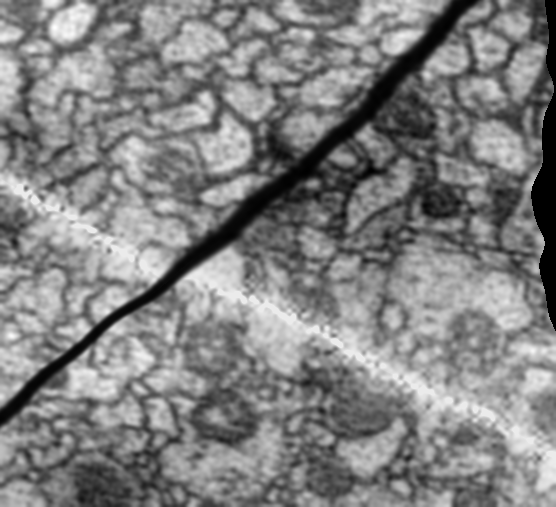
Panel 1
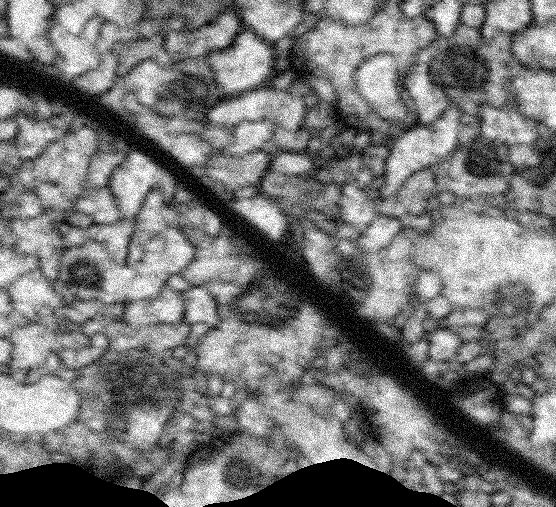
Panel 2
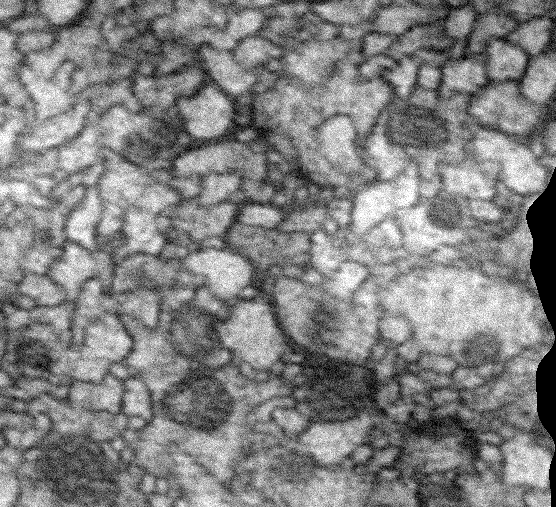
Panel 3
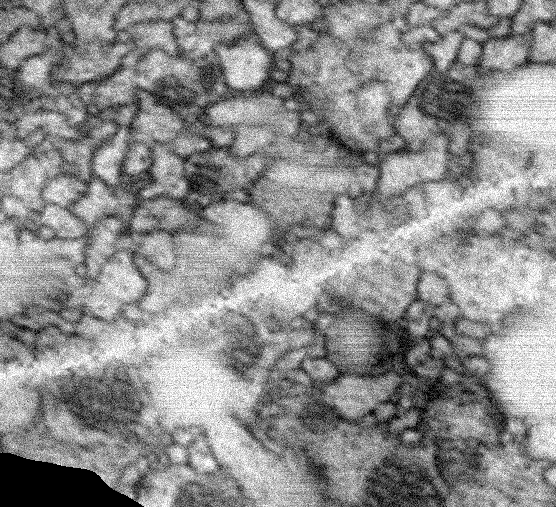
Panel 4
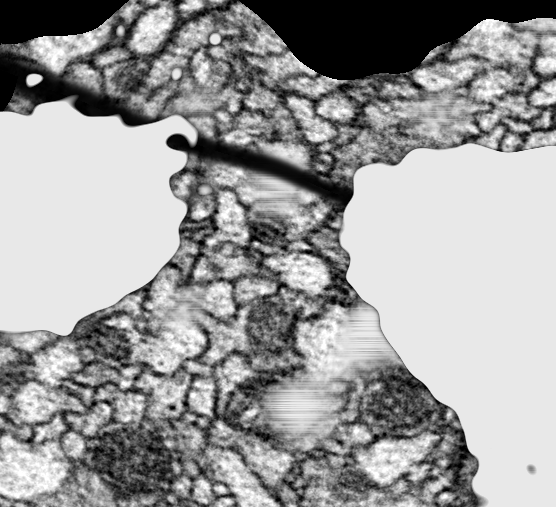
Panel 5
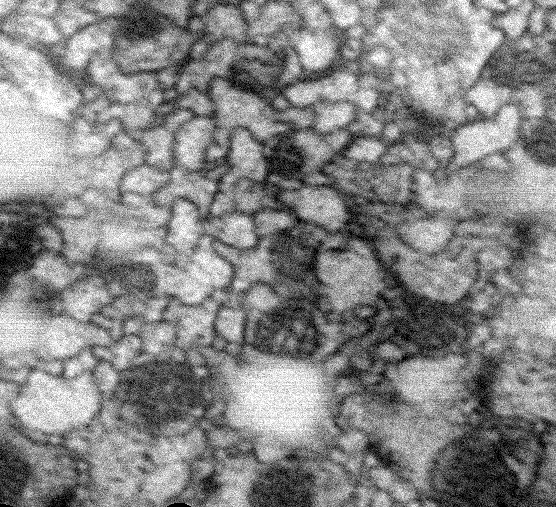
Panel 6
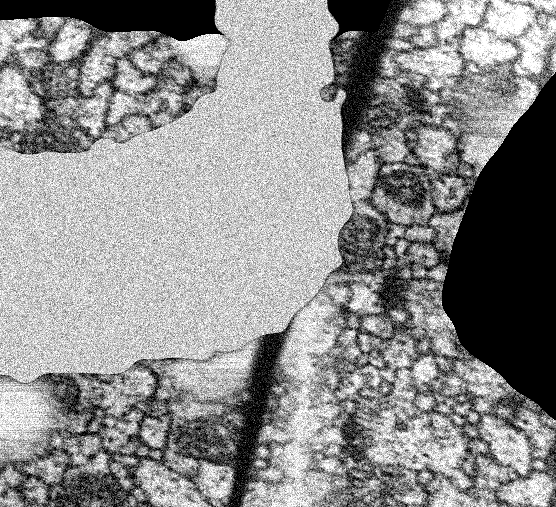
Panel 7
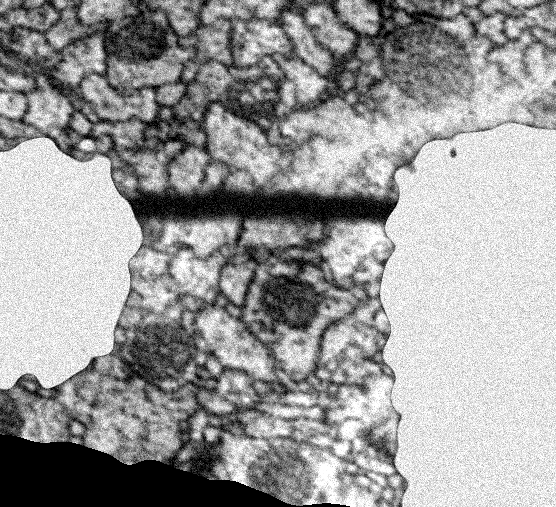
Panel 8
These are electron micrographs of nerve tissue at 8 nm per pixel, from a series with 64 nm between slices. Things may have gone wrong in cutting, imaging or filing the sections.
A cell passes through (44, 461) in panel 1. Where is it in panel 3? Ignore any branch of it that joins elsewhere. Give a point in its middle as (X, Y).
(23, 440)

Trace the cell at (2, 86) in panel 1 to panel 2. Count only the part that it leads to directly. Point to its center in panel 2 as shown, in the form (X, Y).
(30, 12)

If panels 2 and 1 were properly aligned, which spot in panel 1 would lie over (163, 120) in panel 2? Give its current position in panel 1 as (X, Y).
(152, 200)

